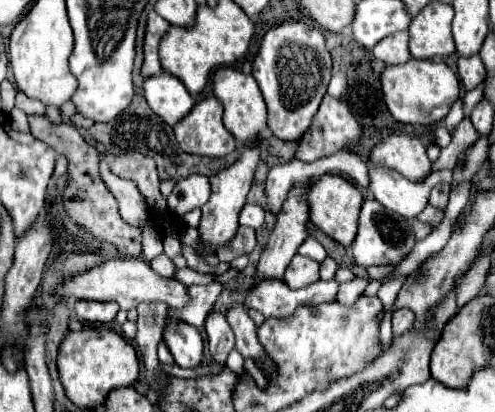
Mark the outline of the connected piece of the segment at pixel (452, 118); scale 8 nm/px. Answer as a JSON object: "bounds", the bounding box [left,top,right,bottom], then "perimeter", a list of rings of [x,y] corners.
{"bounds":[445,101,463,127],"perimeter":[[[455,101],[455,103],[453,103],[453,107],[451,107],[451,111],[449,111],[449,115],[445,117],[445,123],[447,123],[449,127],[457,125],[457,123],[463,119],[463,111],[461,111],[461,105],[463,105],[463,101]]]}

